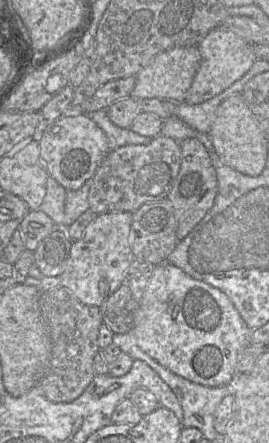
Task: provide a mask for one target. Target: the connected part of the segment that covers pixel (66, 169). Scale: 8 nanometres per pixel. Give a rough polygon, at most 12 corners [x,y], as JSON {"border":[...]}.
{"border":[[64,114],[38,140],[66,190],[90,180],[109,153],[87,114]]}

